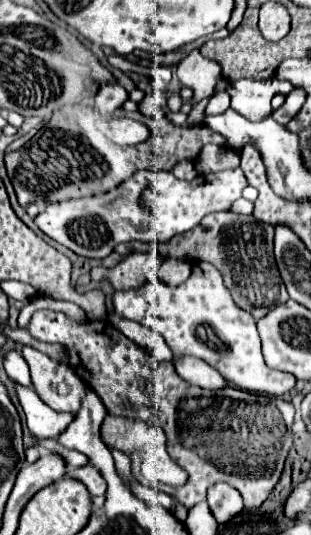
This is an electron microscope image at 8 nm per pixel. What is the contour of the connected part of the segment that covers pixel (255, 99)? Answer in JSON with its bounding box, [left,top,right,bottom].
[228,77,293,119]

